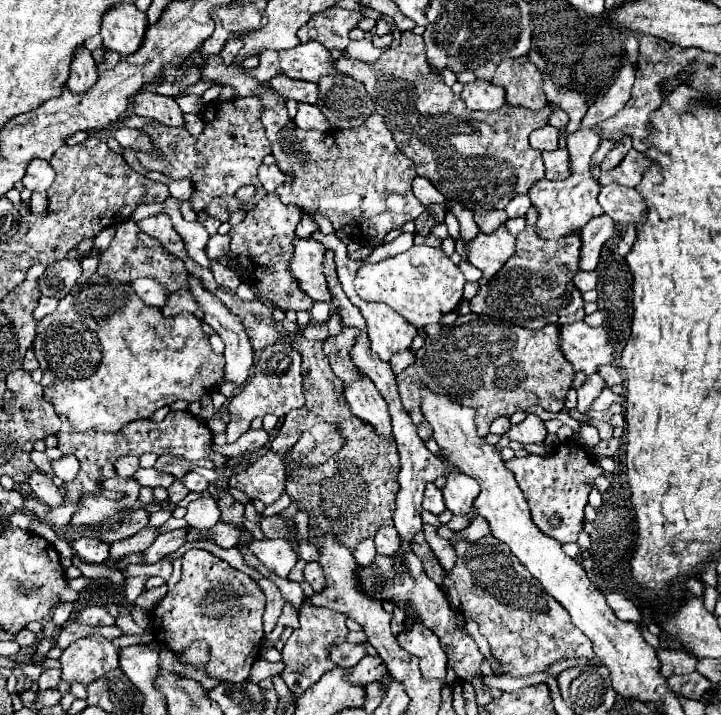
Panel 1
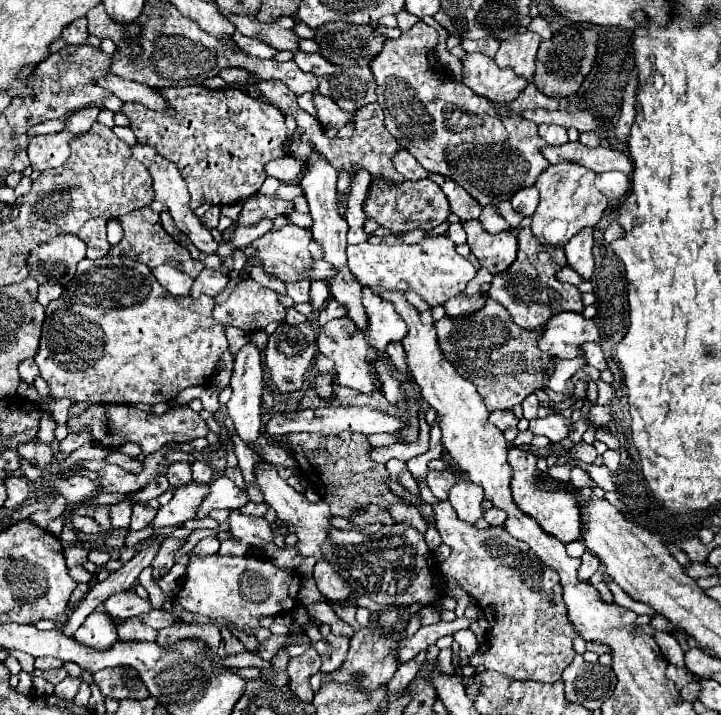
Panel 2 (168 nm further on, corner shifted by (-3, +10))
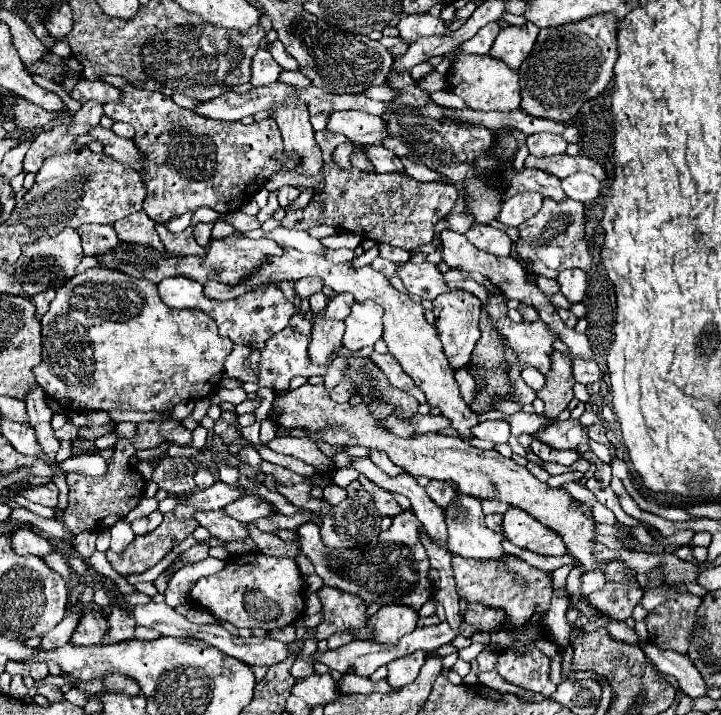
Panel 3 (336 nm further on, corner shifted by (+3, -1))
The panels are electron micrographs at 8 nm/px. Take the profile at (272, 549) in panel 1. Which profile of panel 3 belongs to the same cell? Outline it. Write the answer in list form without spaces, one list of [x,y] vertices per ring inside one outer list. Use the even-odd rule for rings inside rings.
[[[197,510],[193,516],[203,528],[207,528],[213,536],[217,536],[223,542],[231,542],[231,540],[245,540],[247,528],[245,524],[233,520],[229,514],[225,514],[223,510],[211,510],[211,512],[203,512]]]

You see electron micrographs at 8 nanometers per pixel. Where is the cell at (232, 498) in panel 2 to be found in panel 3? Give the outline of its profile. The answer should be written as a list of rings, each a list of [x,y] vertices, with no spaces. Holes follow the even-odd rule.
[[[245,494],[241,500],[229,504],[229,508],[225,508],[225,512],[235,518],[235,520],[241,520],[241,522],[255,522],[259,518],[265,518],[265,516],[271,516],[275,514],[275,506],[269,504],[267,500],[263,498],[257,498],[253,494]]]

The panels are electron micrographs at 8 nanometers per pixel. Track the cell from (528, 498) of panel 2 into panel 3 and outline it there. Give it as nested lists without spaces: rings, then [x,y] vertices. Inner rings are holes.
[[[509,508],[503,514],[503,534],[505,538],[525,550],[545,554],[545,556],[563,556],[567,554],[567,548],[555,532],[549,532],[541,522],[533,520],[527,512],[521,512],[521,508]]]

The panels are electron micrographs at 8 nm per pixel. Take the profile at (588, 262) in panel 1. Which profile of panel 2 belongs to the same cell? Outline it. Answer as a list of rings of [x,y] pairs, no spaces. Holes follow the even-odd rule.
[[[593,227],[579,231],[567,245],[565,245],[565,253],[567,253],[567,261],[573,269],[577,269],[579,275],[583,275],[585,279],[591,277],[593,273]]]

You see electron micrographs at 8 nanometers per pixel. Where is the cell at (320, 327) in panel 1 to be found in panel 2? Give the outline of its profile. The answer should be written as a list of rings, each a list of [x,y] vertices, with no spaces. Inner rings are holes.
[[[329,299],[329,301],[325,303],[325,307],[319,311],[317,325],[321,327],[321,325],[333,321],[333,319],[339,319],[339,317],[343,317],[343,305],[339,305],[335,299]]]

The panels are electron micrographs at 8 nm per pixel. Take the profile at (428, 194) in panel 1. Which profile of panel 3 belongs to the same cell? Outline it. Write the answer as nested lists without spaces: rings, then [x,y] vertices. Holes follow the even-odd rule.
[[[359,146],[367,160],[373,164],[375,172],[405,172],[401,160],[383,146]]]

